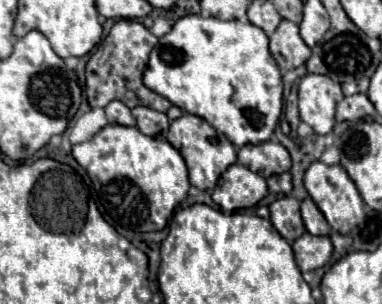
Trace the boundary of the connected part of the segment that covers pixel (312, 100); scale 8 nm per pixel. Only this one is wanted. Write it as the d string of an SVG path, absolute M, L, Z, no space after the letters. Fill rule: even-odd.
M306 74L298 90L300 118L312 126L316 134L330 134L334 128L336 104L342 98L340 82L322 74Z

